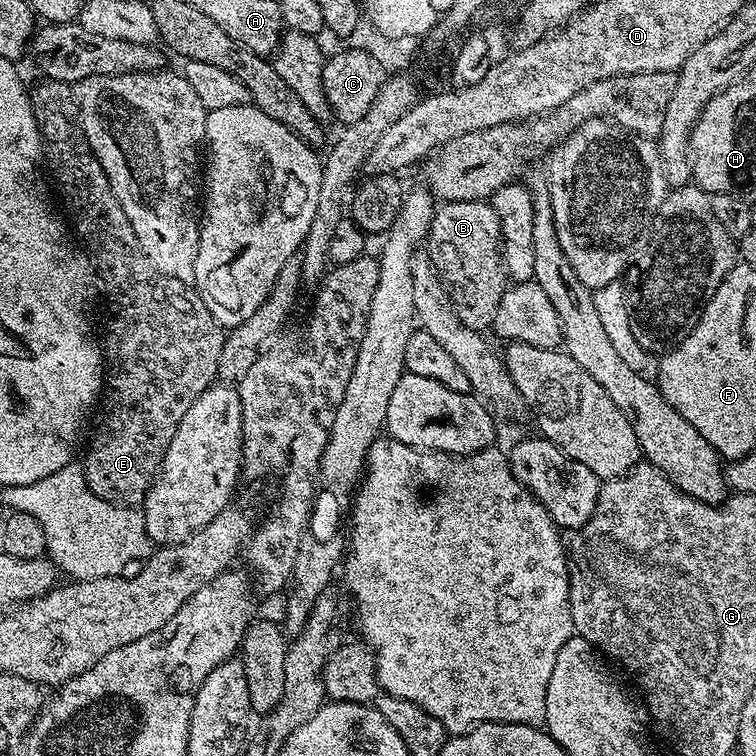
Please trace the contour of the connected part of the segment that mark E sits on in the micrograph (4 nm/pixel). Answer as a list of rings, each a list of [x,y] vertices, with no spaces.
[[[40,78],[36,85],[31,85],[30,99],[32,113],[40,128],[43,163],[46,168],[48,163],[56,179],[56,188],[72,215],[71,227],[79,243],[86,249],[98,273],[99,283],[101,280],[108,291],[108,325],[102,335],[106,369],[106,395],[102,400],[104,421],[88,448],[88,457],[82,460],[84,477],[88,479],[88,486],[95,496],[117,500],[124,506],[136,506],[143,501],[148,487],[156,479],[170,446],[170,438],[174,438],[178,430],[178,422],[182,422],[186,410],[190,410],[196,399],[212,387],[217,379],[220,359],[226,353],[226,332],[210,314],[210,310],[206,310],[203,295],[192,284],[184,284],[178,278],[170,278],[159,272],[142,250],[134,234],[134,226],[130,226],[130,218],[126,218],[126,210],[122,210],[110,186],[110,178],[106,170],[102,170],[102,162],[98,162],[92,153],[84,129],[80,126],[80,107],[73,85],[61,80]]]

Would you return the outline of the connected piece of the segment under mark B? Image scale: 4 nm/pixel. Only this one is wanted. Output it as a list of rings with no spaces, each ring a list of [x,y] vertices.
[[[449,200],[437,207],[426,241],[426,255],[436,269],[436,275],[450,289],[452,307],[460,321],[475,332],[483,333],[491,329],[494,313],[498,311],[498,302],[506,287],[506,273],[502,263],[502,245],[498,214],[488,200]]]

